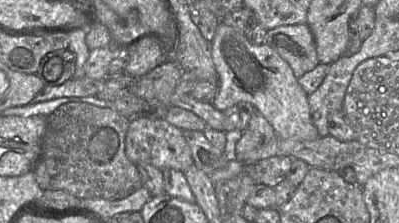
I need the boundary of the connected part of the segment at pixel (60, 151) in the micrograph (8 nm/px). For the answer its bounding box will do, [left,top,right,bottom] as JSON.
[34,102,141,200]

